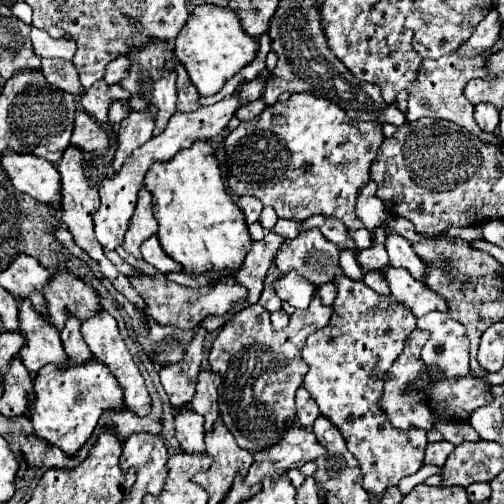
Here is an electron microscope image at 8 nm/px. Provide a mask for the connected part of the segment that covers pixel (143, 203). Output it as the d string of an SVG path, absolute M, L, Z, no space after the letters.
M142 188L138 192L138 204L136 204L136 210L134 210L134 216L130 220L130 226L128 226L128 232L124 236L124 244L122 248L132 254L134 258L142 260L142 254L140 254L140 246L146 238L154 236L158 232L158 222L156 218L152 216L152 196L146 188Z

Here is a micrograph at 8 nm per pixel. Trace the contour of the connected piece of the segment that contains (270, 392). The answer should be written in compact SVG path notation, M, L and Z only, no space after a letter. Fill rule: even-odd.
M314 294L310 308L296 310L290 316L290 326L280 332L272 332L270 314L260 304L248 306L236 314L234 326L230 320L230 332L228 322L222 326L210 350L210 366L222 378L218 388L222 420L234 434L240 448L246 448L248 452L264 450L282 438L284 424L288 420L296 420L294 394L308 372L300 352L306 344L306 338L326 326L330 316L332 306L324 306L320 296ZM232 330L236 330L234 336Z

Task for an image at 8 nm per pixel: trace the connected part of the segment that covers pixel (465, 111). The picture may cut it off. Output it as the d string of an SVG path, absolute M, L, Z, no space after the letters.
M494 48L482 52L480 56L476 58L460 58L456 54L446 54L438 60L424 60L422 66L420 66L420 72L418 72L418 80L408 88L408 112L406 112L406 122L416 122L420 120L422 116L432 116L432 118L442 118L442 120L450 120L450 122L456 122L458 126L466 128L468 132L476 134L480 140L484 142L494 142L500 146L500 142L496 140L494 134L486 134L478 128L472 112L474 112L474 106L466 100L464 96L464 88L470 80L474 78L482 78L482 68L488 58L488 54L492 54Z

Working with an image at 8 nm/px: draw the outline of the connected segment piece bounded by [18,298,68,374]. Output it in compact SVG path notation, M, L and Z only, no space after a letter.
M20 298L18 322L20 322L20 332L24 334L20 360L24 362L30 374L36 374L48 362L62 364L68 358L62 348L60 334L50 324L50 318L38 314L32 302L26 298Z

